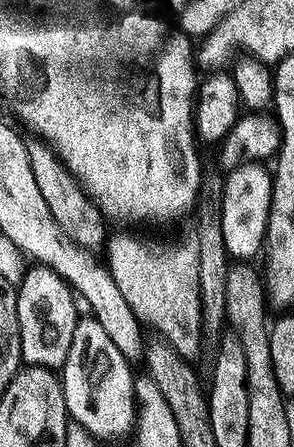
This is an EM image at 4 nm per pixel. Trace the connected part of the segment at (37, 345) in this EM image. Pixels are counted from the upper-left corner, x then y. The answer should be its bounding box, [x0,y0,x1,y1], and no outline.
[16,265,78,372]

